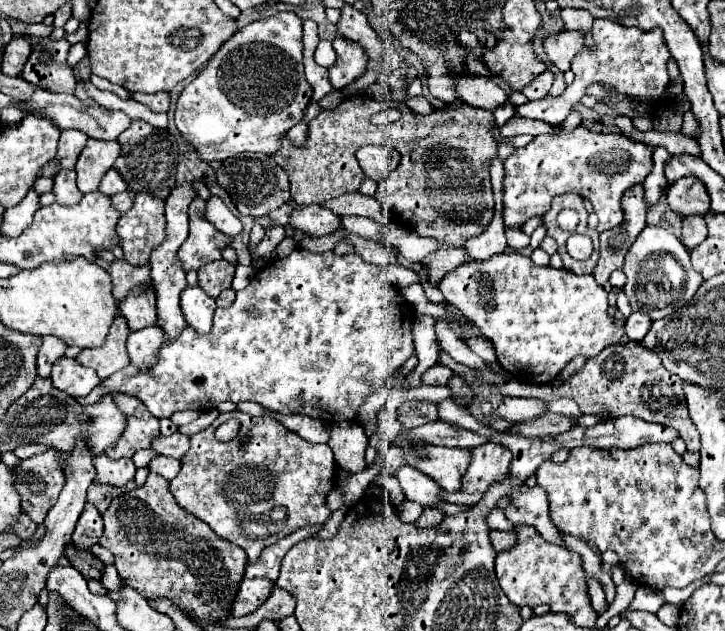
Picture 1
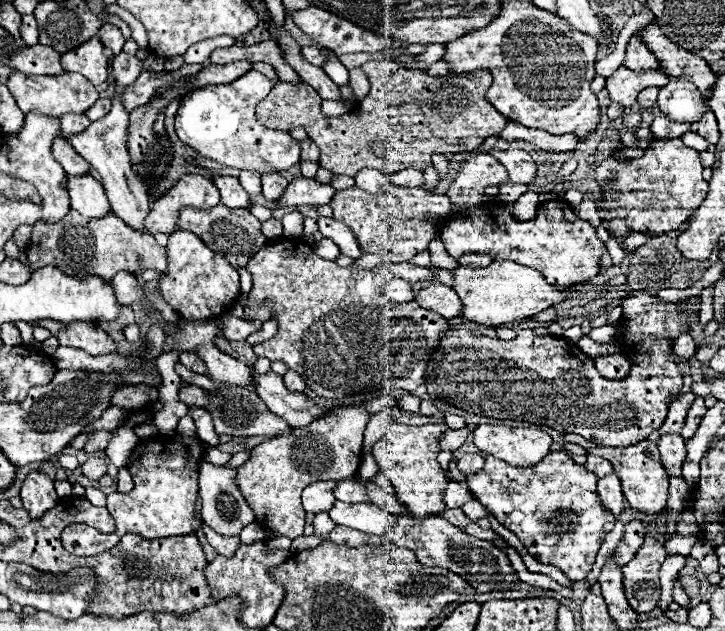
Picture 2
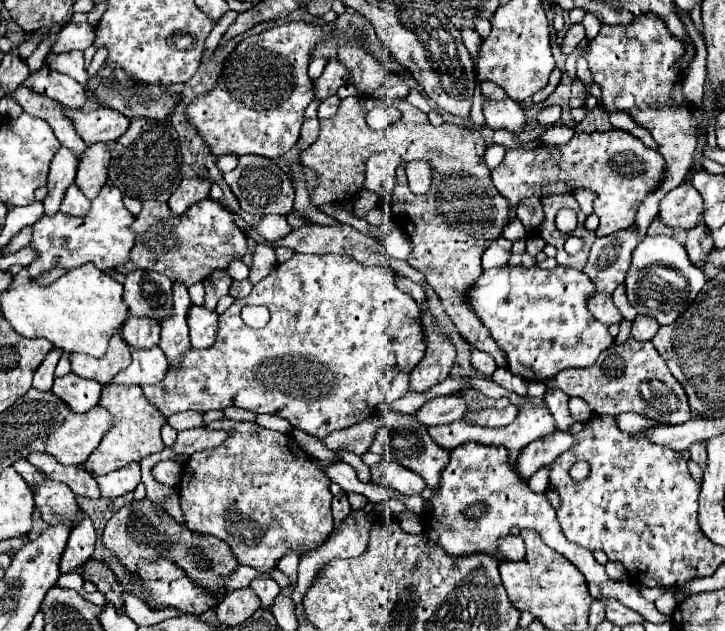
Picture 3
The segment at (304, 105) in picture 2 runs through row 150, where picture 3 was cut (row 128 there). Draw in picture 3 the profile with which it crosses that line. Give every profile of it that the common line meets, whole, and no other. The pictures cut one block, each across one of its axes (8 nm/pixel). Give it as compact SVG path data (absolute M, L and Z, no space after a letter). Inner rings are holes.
M350 96L340 102L334 118L320 120L320 138L302 154L302 164L312 168L320 178L316 190L310 194L310 200L314 206L352 200L356 196L352 192L360 190L364 184L364 164L368 156L394 150L402 158L402 166L398 168L396 192L388 198L388 204L392 206L396 224L400 224L412 240L408 264L424 274L426 282L440 296L446 314L452 318L462 338L474 348L490 354L498 366L506 366L504 352L496 348L488 328L484 328L480 318L472 312L472 308L468 308L468 288L472 288L484 272L480 256L492 240L500 238L504 224L508 224L508 212L512 212L512 208L508 208L508 200L496 192L490 170L484 164L484 138L474 128L454 124L434 128L428 122L428 116L406 100L392 102L392 106L396 106L402 114L396 122L392 122L386 130L372 130L366 124L366 114L376 106L390 106L390 102ZM410 160L428 160L434 168L432 190L424 196L414 196L408 188L404 166Z

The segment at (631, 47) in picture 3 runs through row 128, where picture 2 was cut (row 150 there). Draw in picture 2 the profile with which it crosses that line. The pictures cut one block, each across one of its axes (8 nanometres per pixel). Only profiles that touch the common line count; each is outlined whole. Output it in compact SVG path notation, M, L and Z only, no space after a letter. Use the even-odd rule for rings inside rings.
M681 138L651 142L642 158L630 162L606 158L596 168L596 180L602 188L602 204L608 214L606 226L616 238L626 238L630 232L640 230L660 236L680 228L708 194L708 182L702 178L702 170L698 152L686 148Z

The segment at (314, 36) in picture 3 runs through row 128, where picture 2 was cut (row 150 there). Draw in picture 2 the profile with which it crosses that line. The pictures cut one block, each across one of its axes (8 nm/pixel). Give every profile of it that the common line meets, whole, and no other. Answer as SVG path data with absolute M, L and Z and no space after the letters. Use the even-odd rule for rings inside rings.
M250 70L232 84L206 86L184 94L176 114L176 132L180 140L202 156L238 170L268 174L296 166L300 162L300 144L286 132L260 126L254 118L258 102L262 102L272 88L274 82L268 76Z

